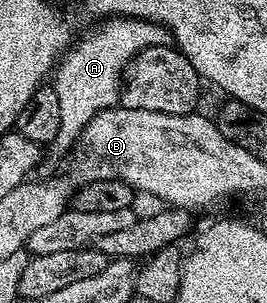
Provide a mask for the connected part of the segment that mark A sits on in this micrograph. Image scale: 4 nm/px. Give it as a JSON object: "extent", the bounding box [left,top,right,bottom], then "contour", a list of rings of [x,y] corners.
{"extent":[51,16,171,154],"contour":[[[109,16],[102,22],[105,23],[95,27],[78,46],[76,43],[58,61],[52,75],[51,85],[55,96],[59,96],[59,136],[55,136],[51,150],[57,154],[67,153],[69,145],[80,139],[89,121],[101,110],[118,105],[121,96],[121,74],[125,65],[140,50],[152,46],[168,46],[171,42],[170,31],[156,22],[144,23],[140,18],[120,16]]]}

